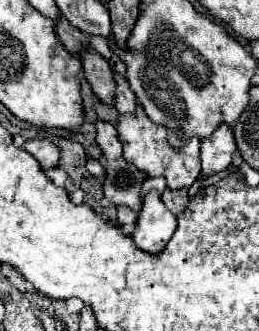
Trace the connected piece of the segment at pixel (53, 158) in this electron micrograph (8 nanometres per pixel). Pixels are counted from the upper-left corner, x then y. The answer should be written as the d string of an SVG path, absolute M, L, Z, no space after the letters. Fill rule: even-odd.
M29 139L29 141L23 143L23 149L27 153L31 153L39 161L39 165L41 165L43 171L49 171L49 169L53 169L53 167L59 165L61 151L59 151L57 145L53 145L47 139Z

